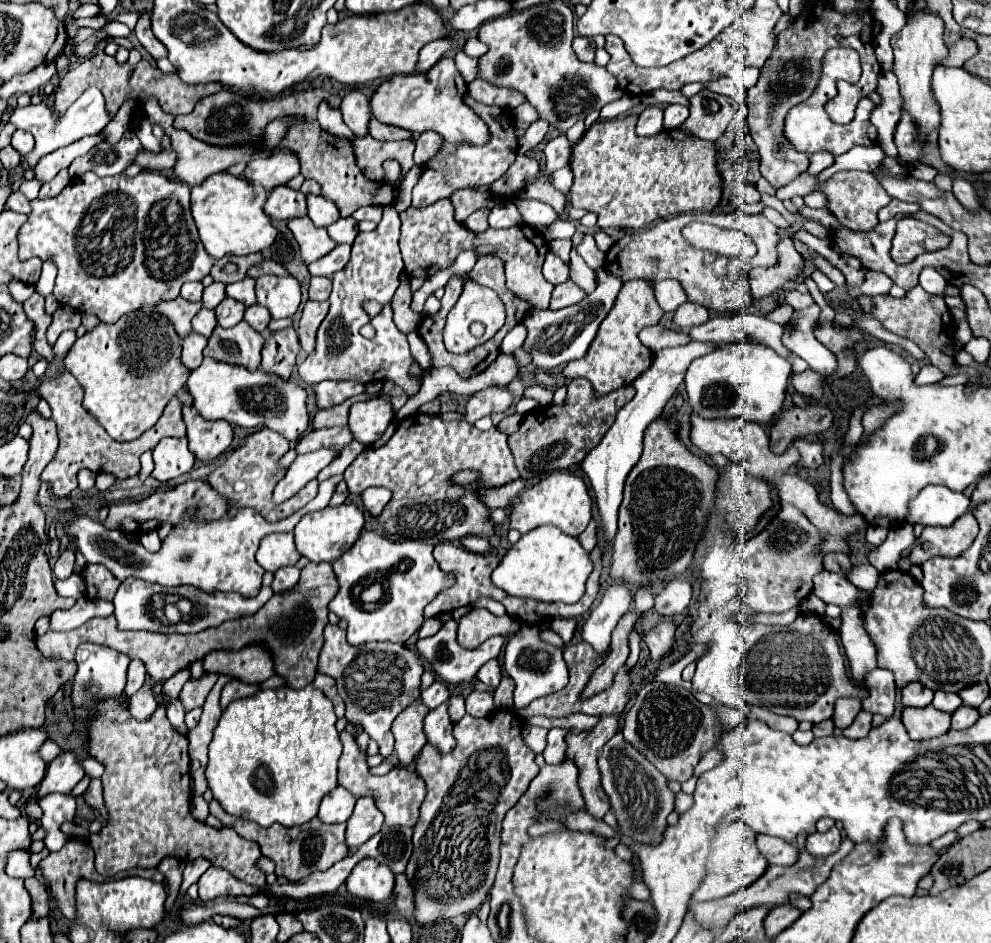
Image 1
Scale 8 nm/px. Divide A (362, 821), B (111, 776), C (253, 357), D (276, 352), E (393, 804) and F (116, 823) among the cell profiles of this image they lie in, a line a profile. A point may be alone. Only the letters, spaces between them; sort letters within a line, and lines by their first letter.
A
B F
C
D
E

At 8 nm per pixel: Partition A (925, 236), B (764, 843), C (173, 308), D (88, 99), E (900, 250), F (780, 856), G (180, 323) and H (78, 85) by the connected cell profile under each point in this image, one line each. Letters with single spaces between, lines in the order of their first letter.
A E
B F
C G
D
H

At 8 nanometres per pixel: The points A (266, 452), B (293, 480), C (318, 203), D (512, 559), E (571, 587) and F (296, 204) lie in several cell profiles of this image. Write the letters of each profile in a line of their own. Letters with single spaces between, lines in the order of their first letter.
A
B
C
D E
F

